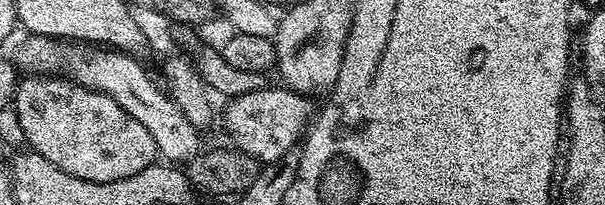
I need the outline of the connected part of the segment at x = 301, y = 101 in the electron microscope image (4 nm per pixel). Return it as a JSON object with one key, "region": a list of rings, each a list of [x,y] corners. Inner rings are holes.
{"region":[[[277,85],[269,91],[263,89],[244,93],[229,100],[225,105],[226,112],[221,112],[220,119],[226,122],[226,131],[237,150],[251,155],[259,164],[277,163],[284,153],[295,150],[296,144],[303,138],[311,118],[307,96],[297,91]],[[298,139],[298,140],[297,140]],[[296,142],[296,143],[294,143]]]}

